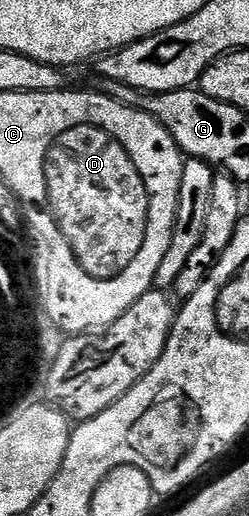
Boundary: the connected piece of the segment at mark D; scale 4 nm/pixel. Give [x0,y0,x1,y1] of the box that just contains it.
[45,125,148,281]

